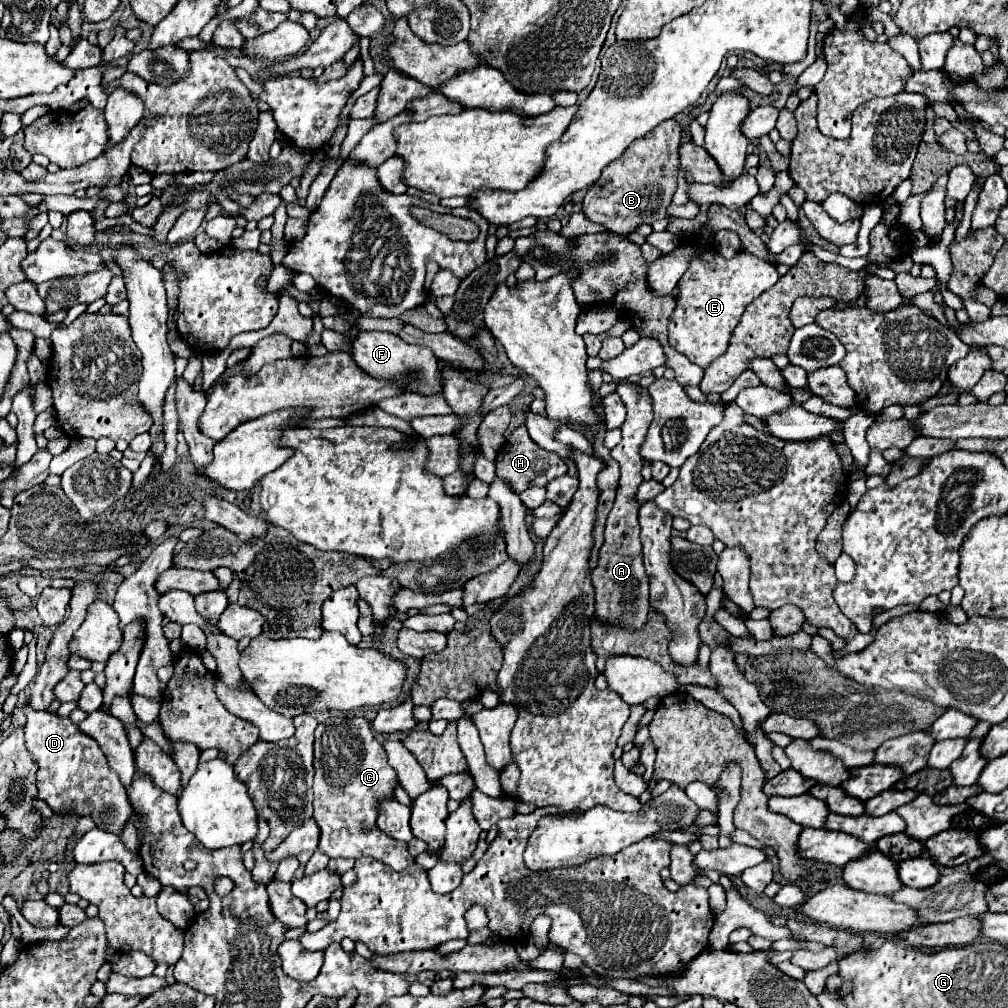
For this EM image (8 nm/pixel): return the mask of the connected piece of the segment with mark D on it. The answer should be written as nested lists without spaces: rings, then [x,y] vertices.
[[[26,707],[24,713],[28,717],[24,727],[26,747],[38,763],[38,797],[58,815],[84,817],[96,813],[96,817],[92,817],[96,827],[120,837],[126,819],[132,815],[132,805],[118,775],[110,771],[108,759],[98,743],[80,733],[68,717],[58,717],[48,711],[32,711],[30,707]]]

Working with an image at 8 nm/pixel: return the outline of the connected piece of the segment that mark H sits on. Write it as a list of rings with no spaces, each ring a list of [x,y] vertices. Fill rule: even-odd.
[[[520,425],[518,429],[512,431],[512,435],[508,437],[508,443],[504,443],[500,455],[496,457],[496,475],[510,483],[510,489],[512,491],[518,491],[522,493],[524,489],[532,487],[532,485],[538,485],[538,487],[546,487],[552,479],[560,477],[560,475],[566,475],[566,469],[558,469],[558,463],[556,463],[556,455],[552,453],[546,453],[544,449],[540,449],[528,435],[526,427]]]

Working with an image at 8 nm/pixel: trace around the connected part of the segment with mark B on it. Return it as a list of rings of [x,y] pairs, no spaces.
[[[674,119],[660,123],[650,135],[630,145],[622,159],[616,159],[602,171],[600,179],[586,191],[582,201],[582,213],[588,221],[606,227],[606,231],[628,237],[640,225],[652,225],[658,219],[668,217],[666,209],[674,195],[674,171],[678,169],[678,145],[680,127]]]

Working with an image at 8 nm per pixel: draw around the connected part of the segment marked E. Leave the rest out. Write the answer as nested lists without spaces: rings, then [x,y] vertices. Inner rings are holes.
[[[690,237],[696,245],[696,255],[690,259],[690,269],[680,279],[678,307],[670,317],[670,345],[686,355],[694,365],[706,369],[716,357],[720,357],[730,341],[734,327],[738,325],[744,309],[778,279],[776,267],[758,259],[746,251],[740,251],[734,259],[724,259],[710,243],[700,237]]]

